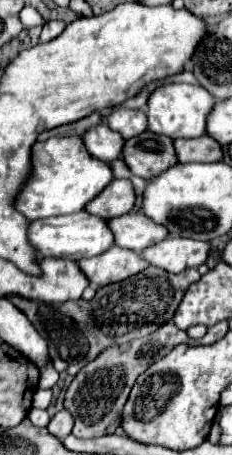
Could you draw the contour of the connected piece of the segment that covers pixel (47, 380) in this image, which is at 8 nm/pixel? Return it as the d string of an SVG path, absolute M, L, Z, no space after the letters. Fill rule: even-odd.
M49 367L49 369L41 369L39 387L41 387L41 389L51 389L51 387L57 383L57 379L59 379L59 373L57 373L53 367Z

